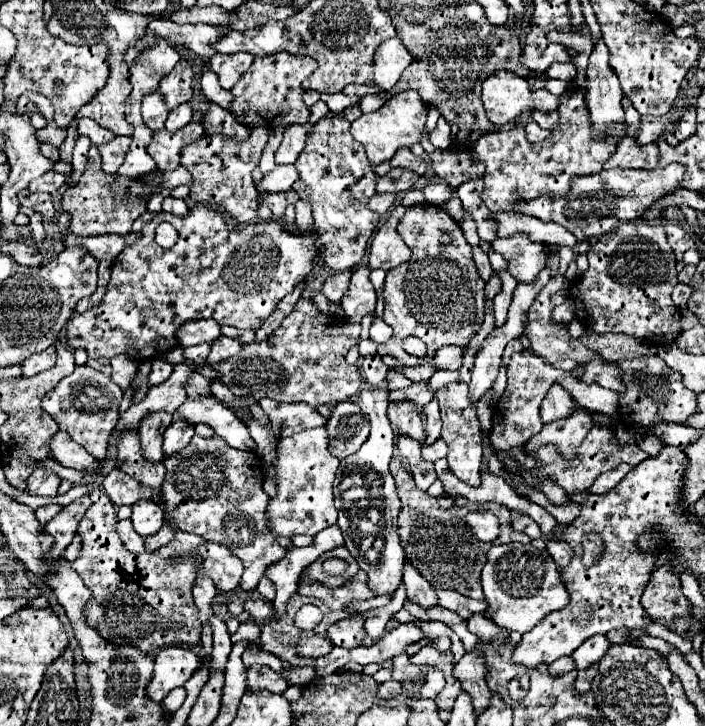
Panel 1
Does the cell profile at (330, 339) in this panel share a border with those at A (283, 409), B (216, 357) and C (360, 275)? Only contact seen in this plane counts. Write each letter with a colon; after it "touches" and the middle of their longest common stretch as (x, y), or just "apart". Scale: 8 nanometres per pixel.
A: touches (286, 402)
B: touches (229, 356)
C: touches (350, 321)

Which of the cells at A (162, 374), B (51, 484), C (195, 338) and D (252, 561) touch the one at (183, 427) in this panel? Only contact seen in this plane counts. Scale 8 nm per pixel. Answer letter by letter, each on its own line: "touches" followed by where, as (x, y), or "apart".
A: apart
B: apart
C: apart
D: touches (181, 448)

